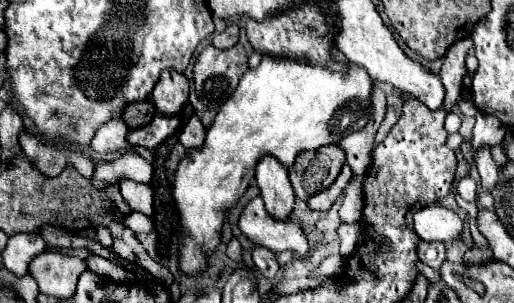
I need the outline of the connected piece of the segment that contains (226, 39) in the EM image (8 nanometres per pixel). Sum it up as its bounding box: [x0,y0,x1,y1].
[212,24,238,50]

